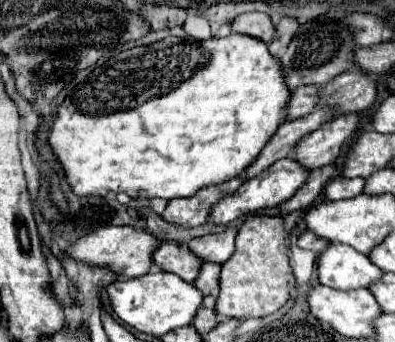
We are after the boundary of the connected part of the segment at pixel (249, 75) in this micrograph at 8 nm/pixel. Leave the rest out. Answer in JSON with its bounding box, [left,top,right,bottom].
[48,35,290,199]

